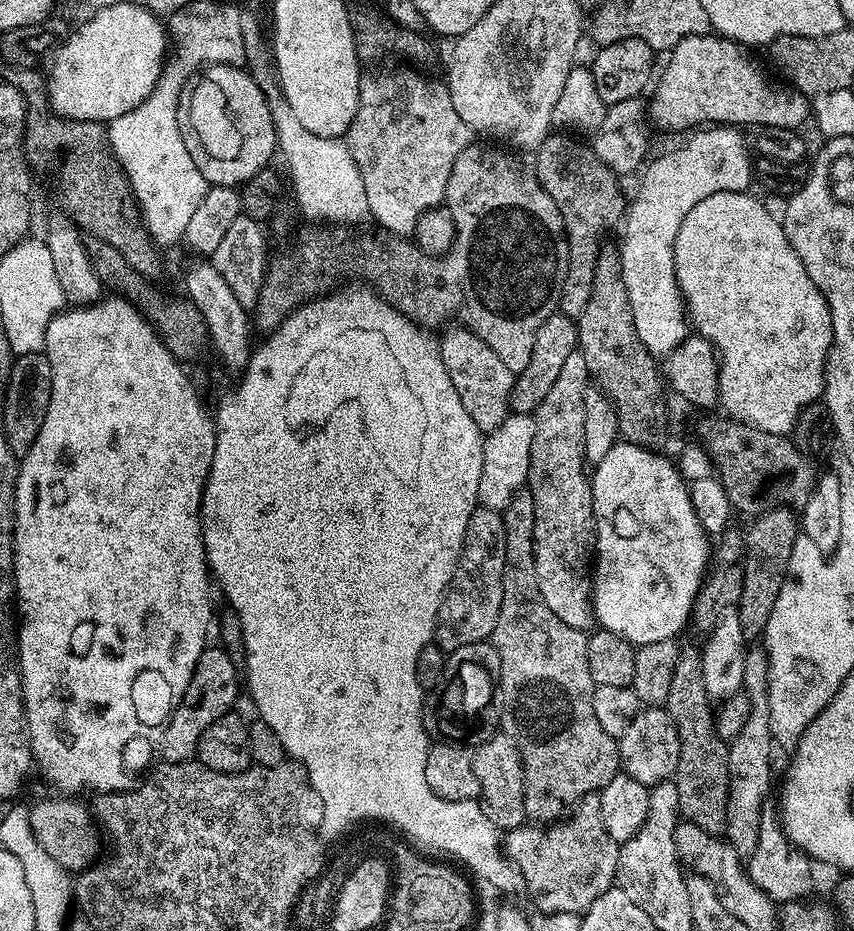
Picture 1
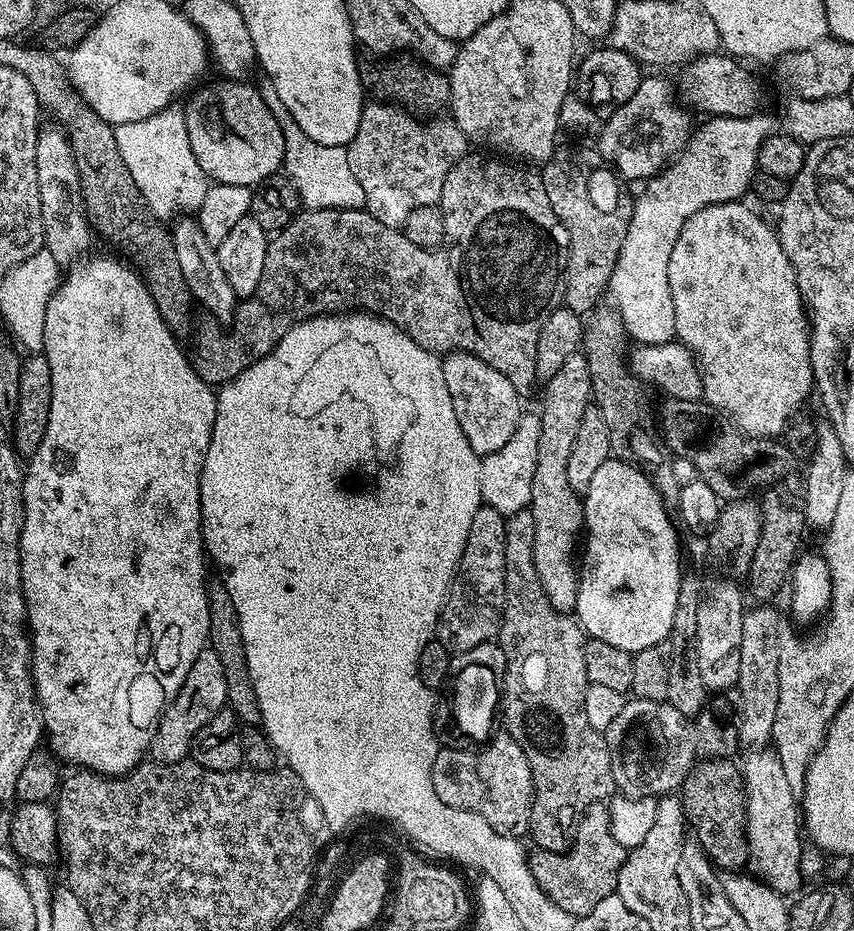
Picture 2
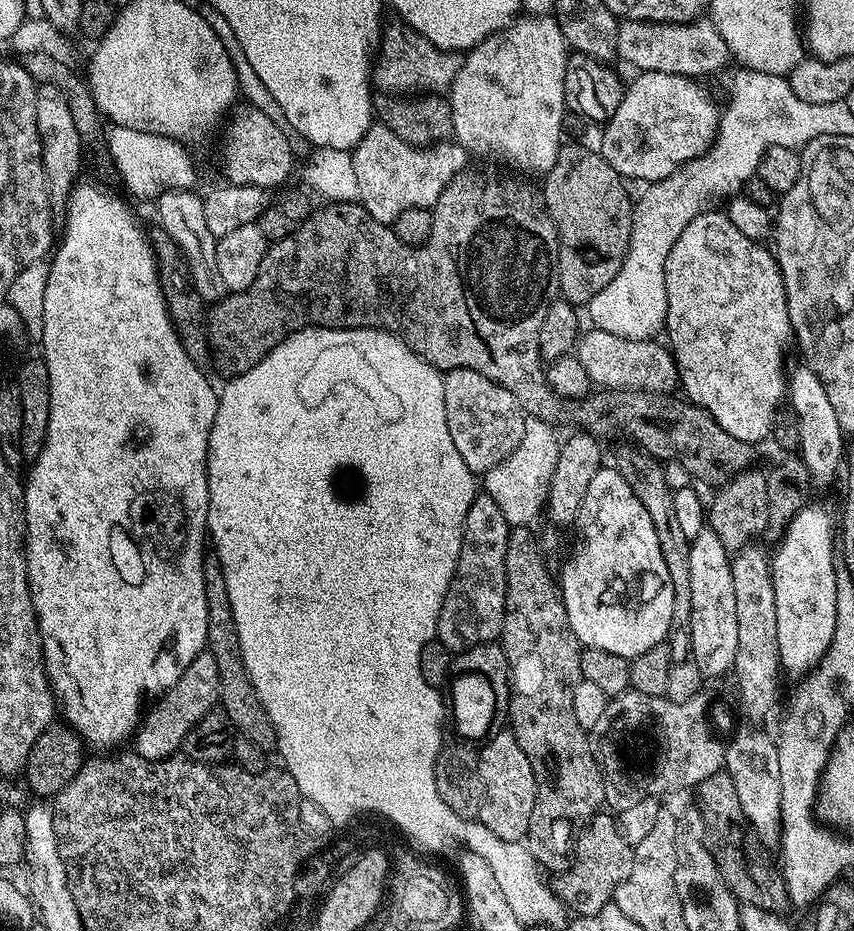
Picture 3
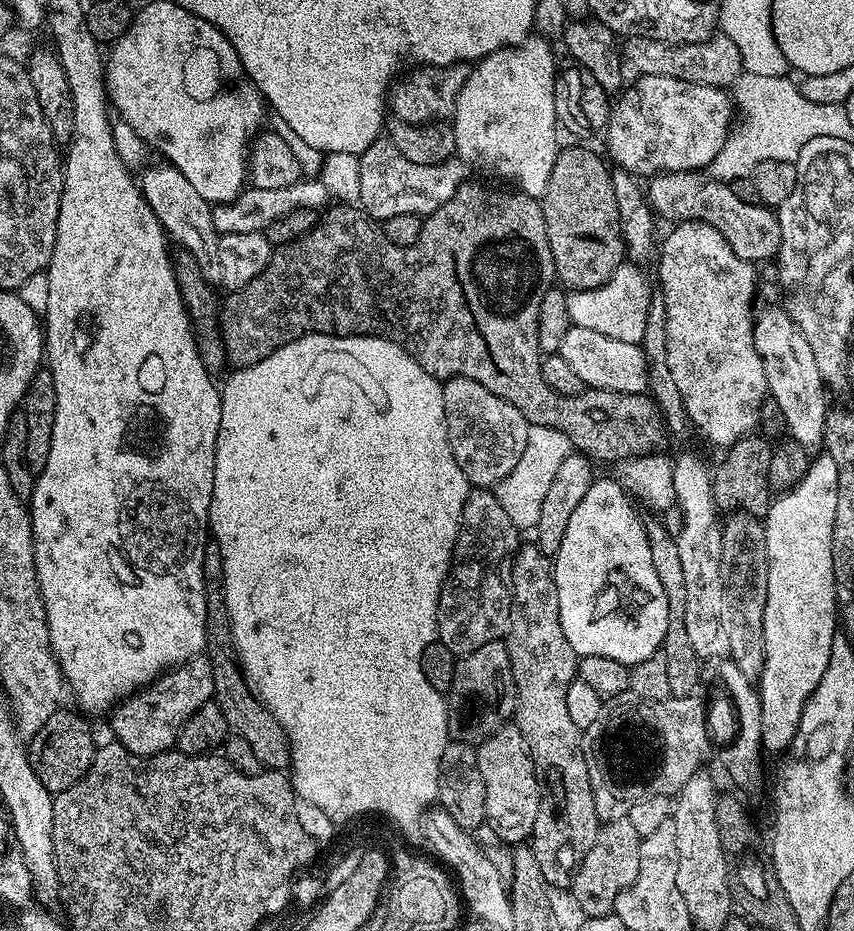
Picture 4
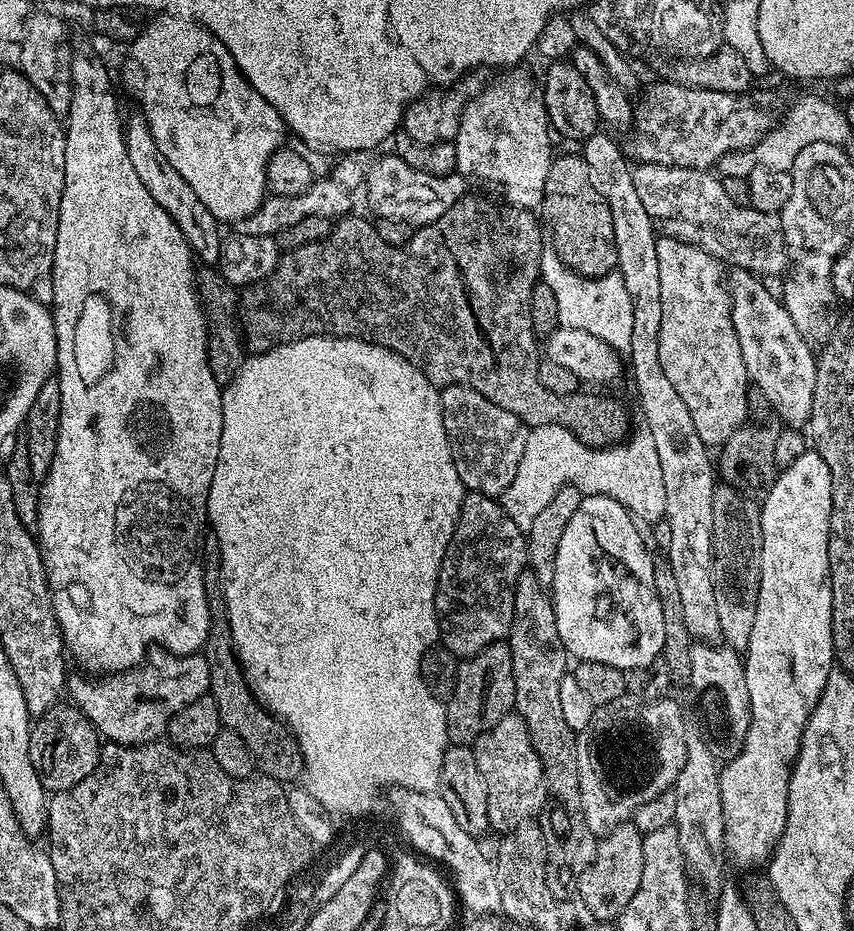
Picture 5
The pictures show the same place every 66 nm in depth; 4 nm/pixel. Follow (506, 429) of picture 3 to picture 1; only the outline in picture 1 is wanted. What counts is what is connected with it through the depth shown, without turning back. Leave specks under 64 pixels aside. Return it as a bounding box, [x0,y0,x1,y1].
[438,326,514,433]

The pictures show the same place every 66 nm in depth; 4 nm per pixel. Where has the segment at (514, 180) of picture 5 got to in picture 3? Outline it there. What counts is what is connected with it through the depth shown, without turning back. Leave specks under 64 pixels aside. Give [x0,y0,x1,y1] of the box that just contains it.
[450,14,570,178]

